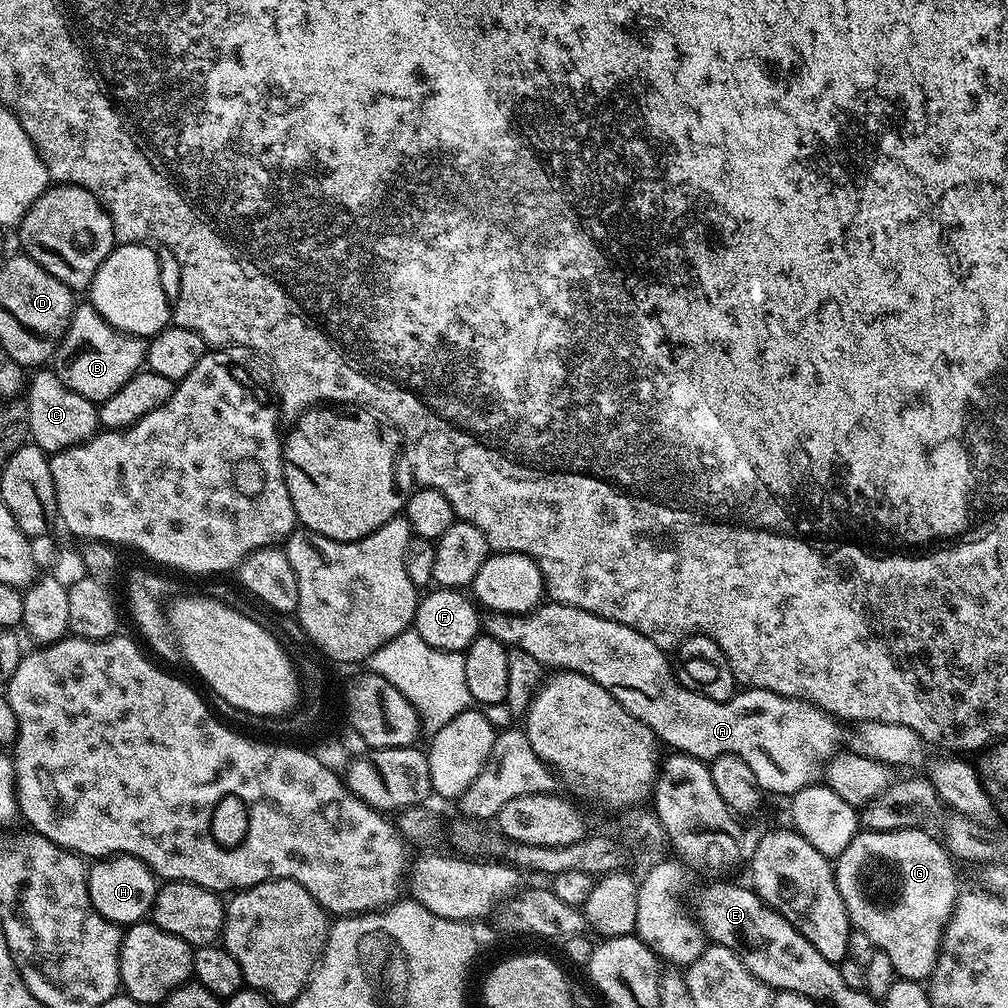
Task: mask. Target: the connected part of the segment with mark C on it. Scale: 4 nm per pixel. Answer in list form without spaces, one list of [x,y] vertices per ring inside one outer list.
[[[46,370],[33,371],[26,388],[28,434],[31,443],[37,444],[43,452],[51,454],[91,440],[98,431],[97,405],[82,398],[82,394],[74,394],[74,390],[67,388],[57,378],[55,371],[44,371]]]

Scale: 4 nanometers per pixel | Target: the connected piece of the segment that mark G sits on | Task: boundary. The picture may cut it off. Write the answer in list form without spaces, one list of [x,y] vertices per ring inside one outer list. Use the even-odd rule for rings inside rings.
[[[899,828],[893,832],[860,830],[850,846],[846,846],[846,850],[842,850],[842,854],[834,860],[838,894],[846,904],[846,914],[853,929],[859,935],[861,932],[873,944],[873,949],[890,958],[897,977],[902,980],[924,982],[931,976],[940,953],[944,927],[956,905],[957,865],[947,847],[934,837],[932,832],[923,832],[920,828]]]

